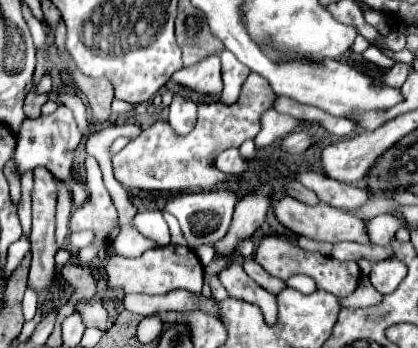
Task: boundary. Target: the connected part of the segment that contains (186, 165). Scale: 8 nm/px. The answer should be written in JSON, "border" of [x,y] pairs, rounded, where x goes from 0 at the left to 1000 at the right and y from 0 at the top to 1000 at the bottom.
{"border":[[[598,210],[593,227],[579,244],[579,267],[560,302],[531,302],[531,290],[507,290],[507,296],[478,296],[474,307],[474,348],[469,365],[450,388],[426,388],[402,348],[378,342],[368,359],[344,371],[325,399],[316,399],[287,440],[268,445],[268,474],[273,474],[273,509],[297,532],[297,537],[330,537],[349,549],[502,549],[522,526],[541,520],[565,520],[565,503],[536,503],[531,491],[517,486],[517,451],[545,422],[574,422],[584,399],[608,399],[612,382],[622,376],[622,330],[641,313],[651,313],[656,296],[656,267],[632,221],[617,221],[612,210]]]}

